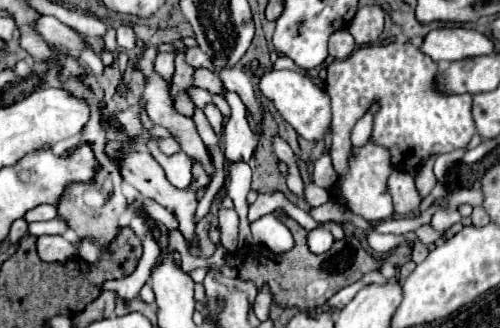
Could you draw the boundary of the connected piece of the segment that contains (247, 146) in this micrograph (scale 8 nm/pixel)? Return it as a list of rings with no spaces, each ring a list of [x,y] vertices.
[[[224,90],[224,96],[230,104],[230,118],[224,124],[224,154],[228,162],[236,162],[236,160],[250,160],[252,154],[258,148],[260,142],[260,134],[254,132],[248,124],[248,110],[246,104],[242,102],[242,98],[236,92]]]

